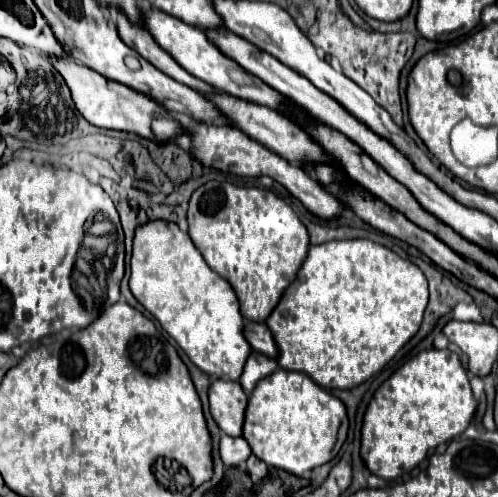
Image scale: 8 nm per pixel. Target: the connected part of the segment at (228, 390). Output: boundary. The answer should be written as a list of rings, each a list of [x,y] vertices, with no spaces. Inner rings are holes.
[[[214,380],[208,390],[210,414],[228,436],[242,436],[242,422],[248,396],[238,382]]]

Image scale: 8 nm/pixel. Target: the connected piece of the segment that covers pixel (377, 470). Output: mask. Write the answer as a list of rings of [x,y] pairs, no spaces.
[[[424,350],[374,392],[362,422],[360,456],[372,474],[394,480],[420,464],[430,448],[460,436],[474,410],[476,402],[458,356],[450,350]]]

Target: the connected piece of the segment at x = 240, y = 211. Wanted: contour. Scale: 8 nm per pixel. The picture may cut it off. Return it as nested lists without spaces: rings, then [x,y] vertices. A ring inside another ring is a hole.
[[[210,180],[194,190],[188,204],[188,226],[188,234],[202,252],[204,260],[234,288],[240,300],[242,316],[254,322],[264,322],[270,316],[284,288],[296,278],[296,272],[302,266],[310,244],[304,224],[298,220],[292,208],[274,192],[264,188],[238,188],[230,182],[218,180]]]

